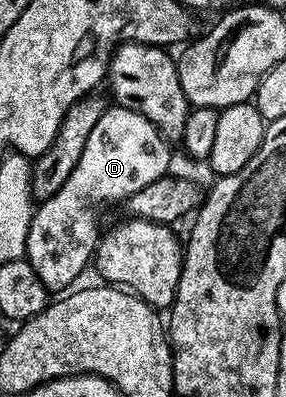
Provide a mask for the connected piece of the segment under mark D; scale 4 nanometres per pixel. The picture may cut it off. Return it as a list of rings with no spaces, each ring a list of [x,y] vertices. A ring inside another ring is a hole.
[[[112,104],[101,115],[101,119],[97,119],[97,124],[93,126],[93,131],[89,131],[89,139],[85,139],[85,151],[81,151],[81,159],[77,159],[77,167],[73,167],[73,175],[69,175],[69,179],[65,179],[65,183],[61,187],[61,191],[57,191],[57,195],[53,195],[49,199],[38,202],[37,208],[32,212],[31,222],[29,223],[29,235],[27,236],[27,251],[25,254],[25,260],[31,264],[33,271],[37,271],[37,279],[41,279],[41,283],[45,283],[45,287],[49,291],[55,291],[55,289],[63,289],[59,291],[67,291],[76,284],[75,280],[83,273],[83,268],[92,264],[95,256],[95,246],[101,236],[101,228],[95,222],[95,209],[94,205],[98,201],[119,201],[119,203],[126,202],[128,197],[134,195],[135,192],[141,191],[143,187],[149,186],[155,180],[159,180],[162,177],[168,176],[169,170],[167,169],[171,165],[171,149],[166,137],[159,132],[153,123],[149,123],[149,119],[145,119],[145,115],[141,115],[137,111],[129,111],[125,107]]]

